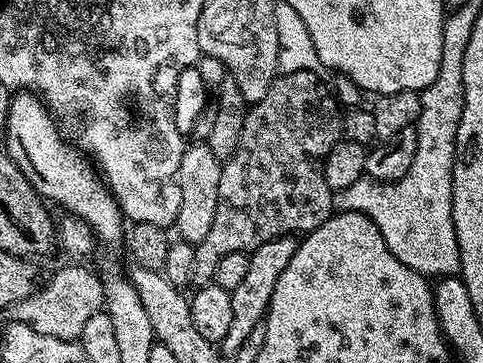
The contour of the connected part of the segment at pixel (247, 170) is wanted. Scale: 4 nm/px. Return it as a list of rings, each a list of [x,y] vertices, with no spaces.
[[[297,71],[294,74],[287,75],[280,74],[269,86],[269,94],[265,94],[265,98],[261,98],[261,102],[248,107],[245,130],[241,130],[241,142],[237,142],[237,150],[227,159],[221,170],[221,182],[217,186],[217,214],[213,214],[213,227],[209,229],[209,234],[205,234],[205,238],[195,245],[195,261],[193,262],[191,279],[196,285],[202,286],[214,281],[217,262],[221,262],[221,258],[225,258],[225,254],[237,254],[238,252],[249,254],[253,250],[257,250],[257,246],[261,246],[278,236],[290,236],[295,233],[306,234],[316,229],[317,226],[321,226],[321,223],[327,221],[334,213],[334,192],[325,182],[322,165],[324,158],[329,154],[329,150],[343,138],[343,119],[338,101],[332,94],[330,87],[328,85],[326,87],[320,79],[322,77],[318,73],[311,71]]]

